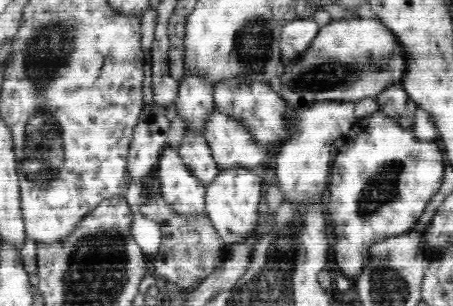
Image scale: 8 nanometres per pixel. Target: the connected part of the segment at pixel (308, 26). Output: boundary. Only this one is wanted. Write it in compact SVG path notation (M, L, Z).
M295 18L285 22L280 35L282 65L291 65L312 45L321 27L313 19Z

